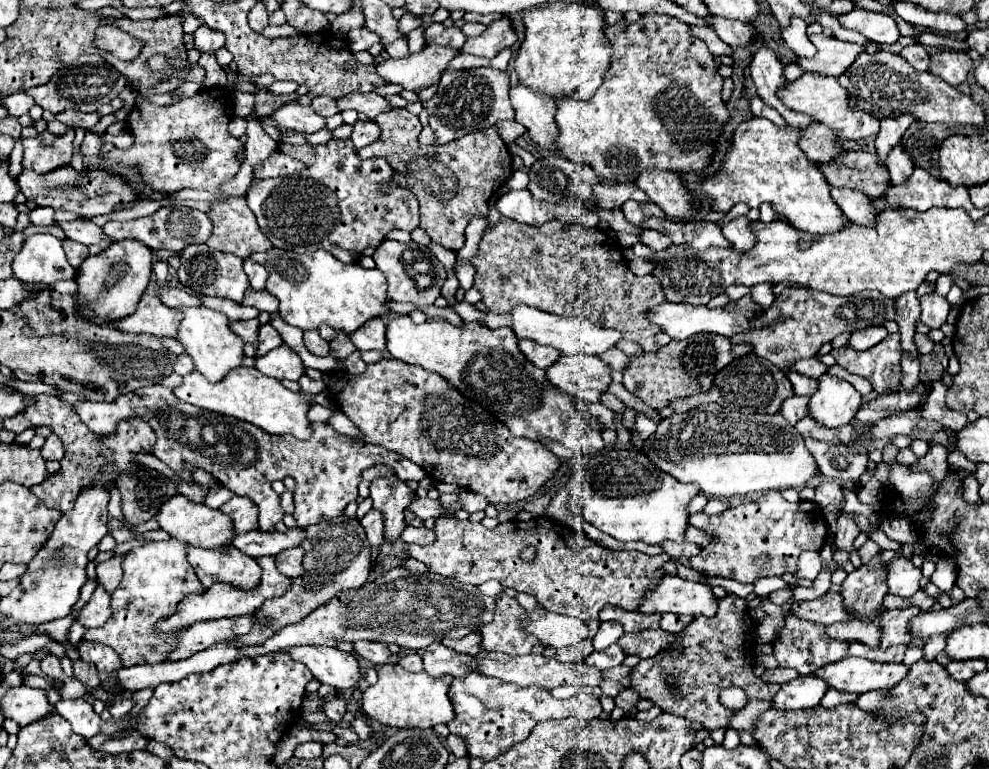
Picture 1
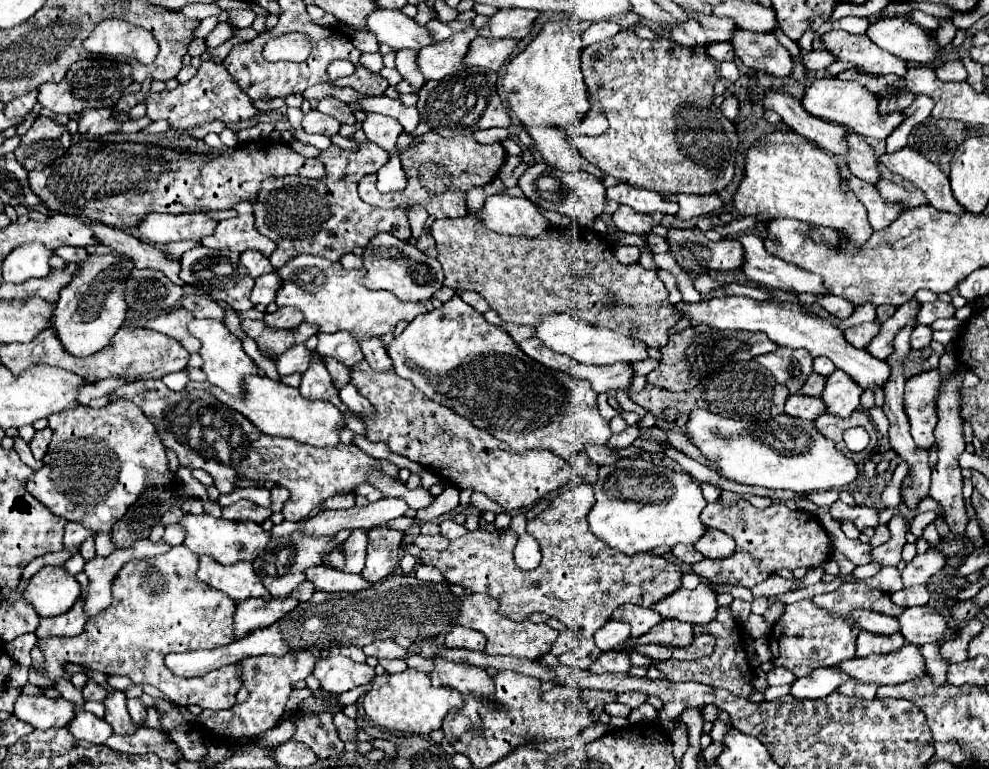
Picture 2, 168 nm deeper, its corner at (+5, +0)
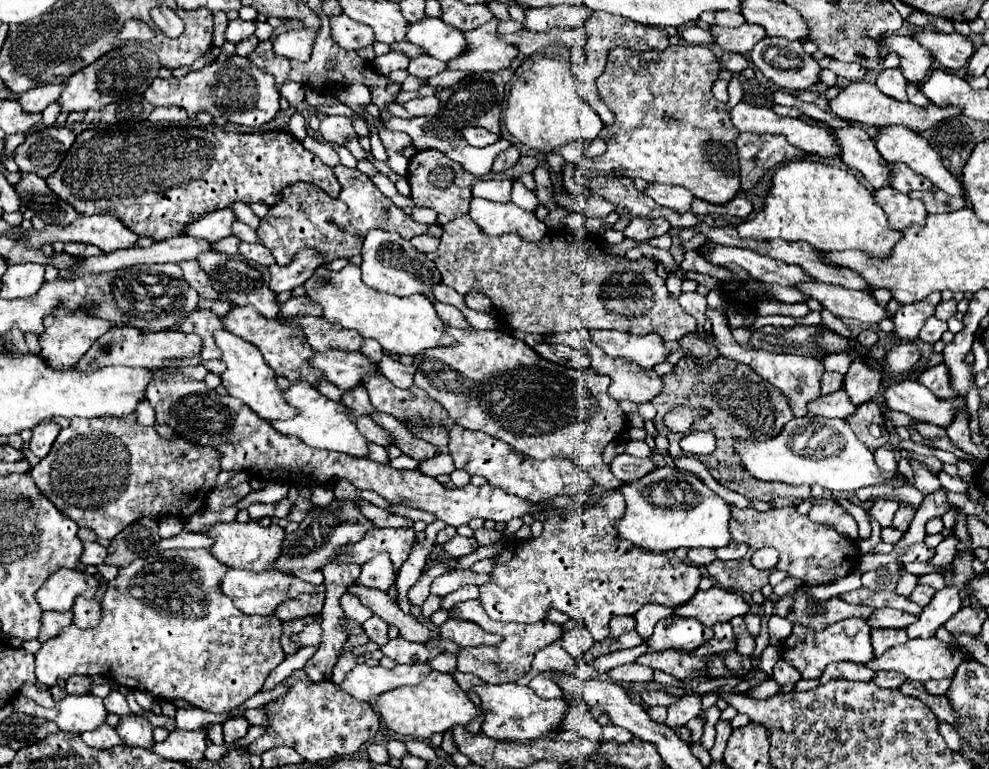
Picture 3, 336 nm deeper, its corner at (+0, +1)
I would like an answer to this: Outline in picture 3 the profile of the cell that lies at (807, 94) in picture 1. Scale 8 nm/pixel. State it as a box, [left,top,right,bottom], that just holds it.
[831,80,961,132]

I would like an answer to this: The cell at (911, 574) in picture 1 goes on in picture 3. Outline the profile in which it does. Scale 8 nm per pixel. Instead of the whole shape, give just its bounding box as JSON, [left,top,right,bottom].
[931,534,959,566]

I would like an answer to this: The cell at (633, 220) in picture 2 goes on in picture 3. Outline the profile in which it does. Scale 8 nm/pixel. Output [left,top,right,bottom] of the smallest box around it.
[625,218,669,242]

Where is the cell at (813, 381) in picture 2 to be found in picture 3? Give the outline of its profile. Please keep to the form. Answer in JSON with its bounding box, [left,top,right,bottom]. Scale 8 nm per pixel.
[821,372,843,394]

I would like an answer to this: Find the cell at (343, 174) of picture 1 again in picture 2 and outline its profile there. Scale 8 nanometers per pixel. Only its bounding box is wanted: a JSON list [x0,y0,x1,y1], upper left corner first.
[254,141,410,267]

